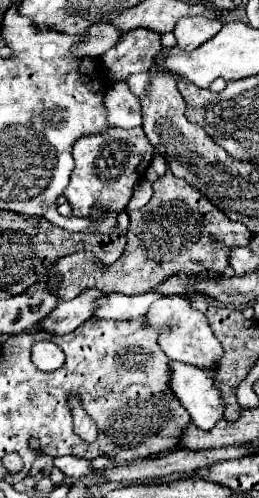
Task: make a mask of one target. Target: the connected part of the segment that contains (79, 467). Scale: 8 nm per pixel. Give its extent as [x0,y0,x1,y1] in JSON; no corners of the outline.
[54,455,96,479]

